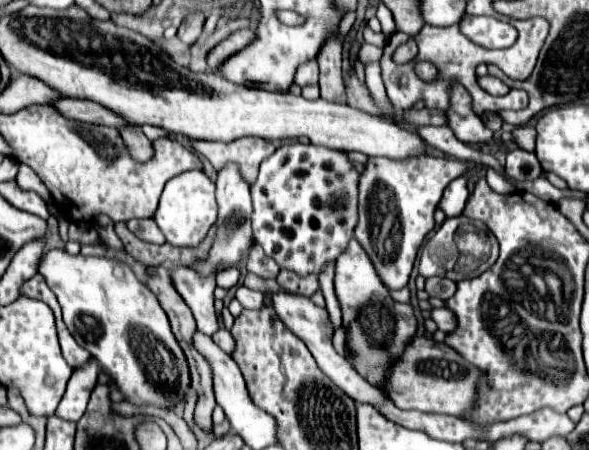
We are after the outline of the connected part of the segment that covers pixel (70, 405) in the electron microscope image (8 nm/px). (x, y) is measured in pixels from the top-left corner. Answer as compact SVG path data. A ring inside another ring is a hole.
M89 359L83 367L75 369L55 415L65 421L77 423L85 413L93 387L97 385L97 375L99 375L99 363L95 359Z

